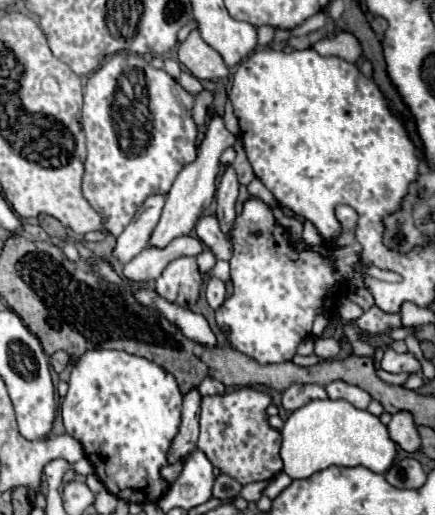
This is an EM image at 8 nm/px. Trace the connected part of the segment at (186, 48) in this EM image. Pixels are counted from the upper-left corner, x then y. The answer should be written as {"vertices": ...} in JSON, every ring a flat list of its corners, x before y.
{"vertices":[[192,31,186,37,186,41,180,43,178,61,200,81,202,79,222,79,230,75,220,53,214,51,208,43,204,43,198,31]]}

